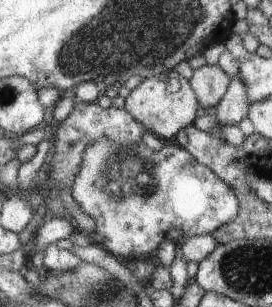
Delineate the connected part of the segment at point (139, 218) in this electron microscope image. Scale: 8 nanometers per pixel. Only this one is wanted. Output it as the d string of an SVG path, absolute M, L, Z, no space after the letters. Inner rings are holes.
M106 137L94 141L88 147L87 154L84 156L84 164L76 177L75 183L72 185L73 200L85 214L95 221L96 235L90 238L91 242L108 251L120 261L137 261L138 259L147 259L149 256L153 257L157 252L157 248L163 244L163 240L177 243L182 238L187 240L187 238L196 235L213 235L219 228L236 220L240 214L240 200L231 186L227 185L211 168L195 160L192 154L177 144L177 142L172 140L163 143L164 146L161 150L151 150L151 148L147 148L142 142L126 147L114 141L109 141Z

